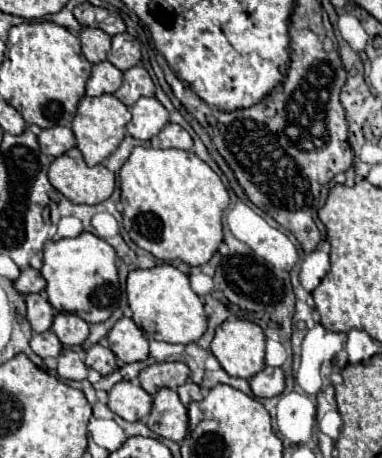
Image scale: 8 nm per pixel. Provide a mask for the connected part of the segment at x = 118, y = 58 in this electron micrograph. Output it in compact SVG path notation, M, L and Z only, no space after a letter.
M127 32L113 36L113 46L111 46L111 52L109 52L107 60L123 72L129 70L131 66L135 66L141 60L139 42Z

